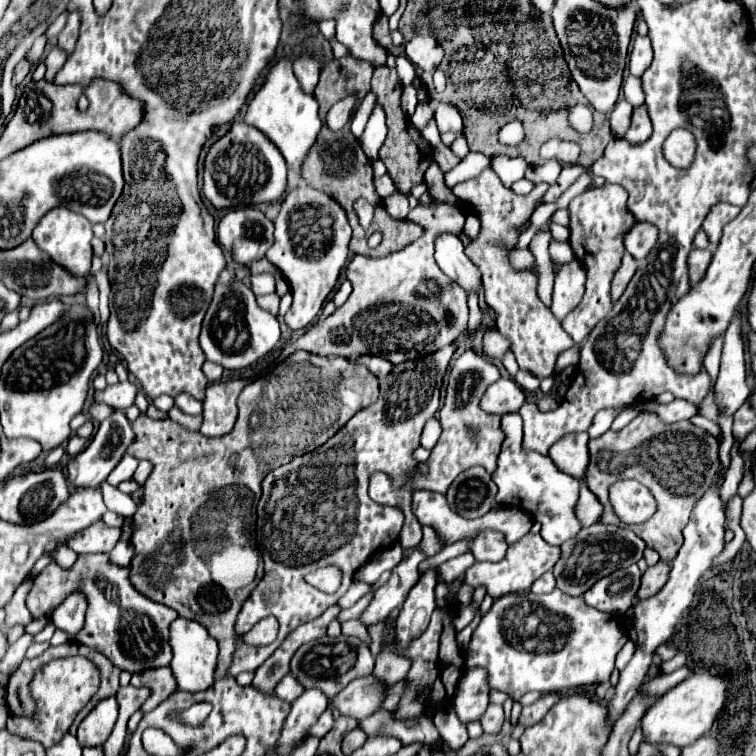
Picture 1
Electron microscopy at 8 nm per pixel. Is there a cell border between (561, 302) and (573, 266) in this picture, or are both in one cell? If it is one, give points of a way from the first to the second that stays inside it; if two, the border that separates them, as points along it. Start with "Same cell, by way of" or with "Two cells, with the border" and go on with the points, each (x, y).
Same cell, by way of (564, 301), (571, 291)

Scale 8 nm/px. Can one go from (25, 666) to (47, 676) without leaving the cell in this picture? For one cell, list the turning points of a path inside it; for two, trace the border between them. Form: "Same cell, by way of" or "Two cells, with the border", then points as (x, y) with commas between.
Two cells, with the border (10, 715), (26, 716), (31, 718), (35, 713), (36, 702), (34, 701), (34, 698), (31, 694), (30, 683), (32, 682), (34, 675), (39, 670)

